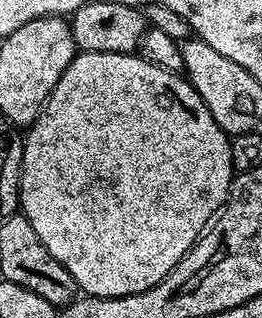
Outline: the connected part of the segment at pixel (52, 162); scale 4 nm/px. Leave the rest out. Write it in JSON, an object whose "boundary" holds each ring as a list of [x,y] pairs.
{"boundary":[[[83,51],[74,55],[71,65],[67,65],[63,77],[59,77],[55,89],[49,94],[49,100],[28,128],[27,134],[23,139],[21,158],[20,214],[27,217],[31,229],[39,233],[39,241],[47,245],[47,253],[51,253],[51,257],[55,257],[55,261],[59,261],[59,265],[71,273],[85,295],[127,297],[159,285],[159,281],[163,281],[163,277],[167,277],[167,273],[171,273],[171,269],[175,269],[181,258],[196,245],[229,198],[229,187],[235,174],[231,165],[230,136],[225,134],[215,117],[211,117],[211,109],[203,105],[203,97],[199,97],[188,79],[151,65],[137,53],[120,55]]]}

